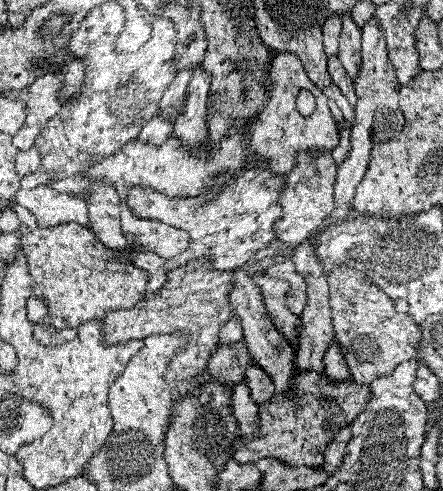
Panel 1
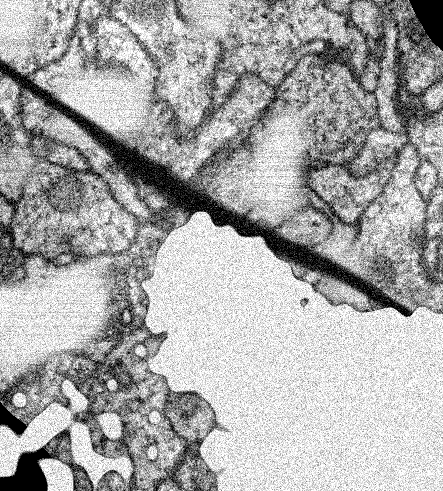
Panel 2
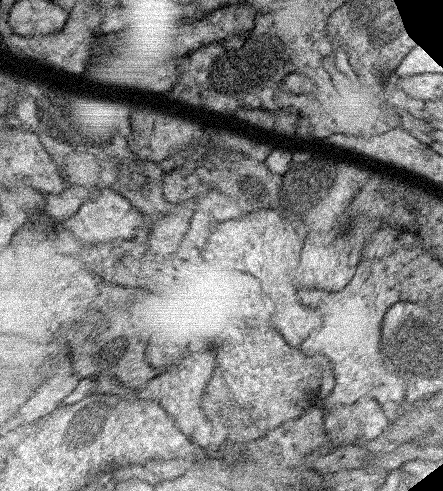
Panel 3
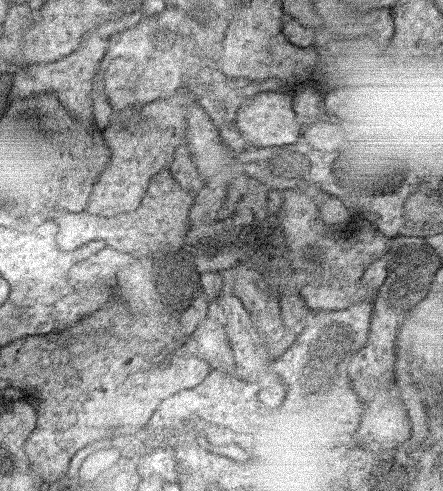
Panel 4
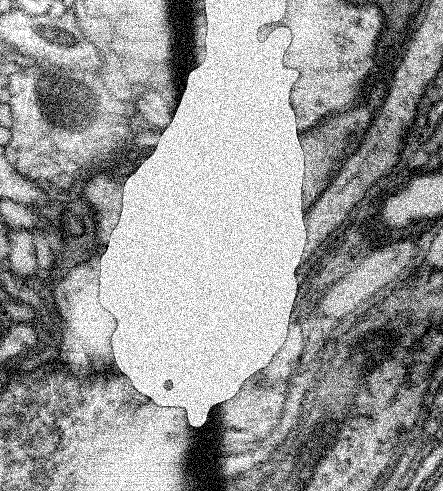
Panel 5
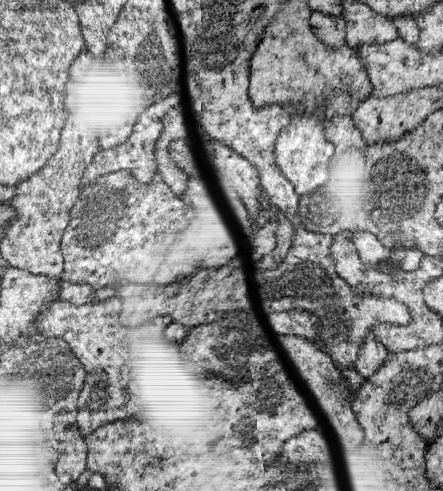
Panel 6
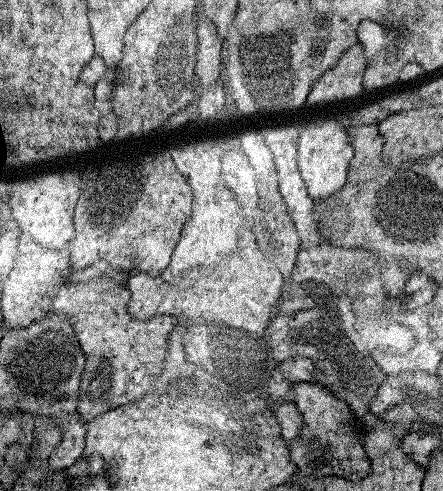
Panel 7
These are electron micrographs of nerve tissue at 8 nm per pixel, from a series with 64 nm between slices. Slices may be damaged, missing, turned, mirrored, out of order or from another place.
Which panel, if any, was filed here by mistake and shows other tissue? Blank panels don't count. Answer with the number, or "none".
5

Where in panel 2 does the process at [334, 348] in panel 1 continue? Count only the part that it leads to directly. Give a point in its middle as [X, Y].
[58, 154]

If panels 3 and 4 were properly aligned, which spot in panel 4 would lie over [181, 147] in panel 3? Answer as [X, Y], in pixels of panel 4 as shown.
[282, 217]

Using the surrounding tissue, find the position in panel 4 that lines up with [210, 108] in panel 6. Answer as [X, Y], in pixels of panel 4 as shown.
[191, 61]

